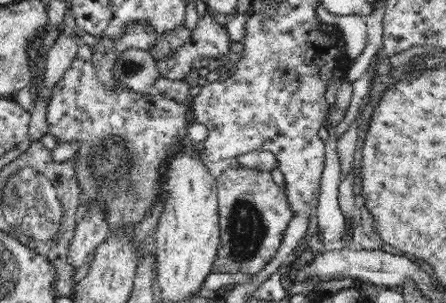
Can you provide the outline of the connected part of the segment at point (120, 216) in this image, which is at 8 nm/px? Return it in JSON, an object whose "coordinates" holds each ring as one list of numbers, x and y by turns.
{"coordinates":[[132,23,126,27,126,31,120,37,96,39,97,44,92,46,92,58,84,61,76,57,70,63,70,67,66,69,60,83,52,89,50,99,47,99,47,121,50,125,50,134,58,140,58,144,66,142,80,144,80,149,75,154,75,174,86,198,82,206,86,205,86,202,92,197,102,197,105,201,102,211,106,216,108,229,112,233,118,230,127,232,128,229,133,232,136,224,151,214,153,205,160,198,160,171,164,169,165,159,182,142,188,140,191,143,188,129,194,122,189,117,189,100,176,103,172,98,162,95,160,103,154,103,155,97,149,94,123,93,118,92,118,88,110,92,110,87,115,85,112,69,114,69,114,63,116,63,117,57,120,57,120,53,128,47,149,52,150,46,154,45,156,41,156,35,157,33,151,25]]}

